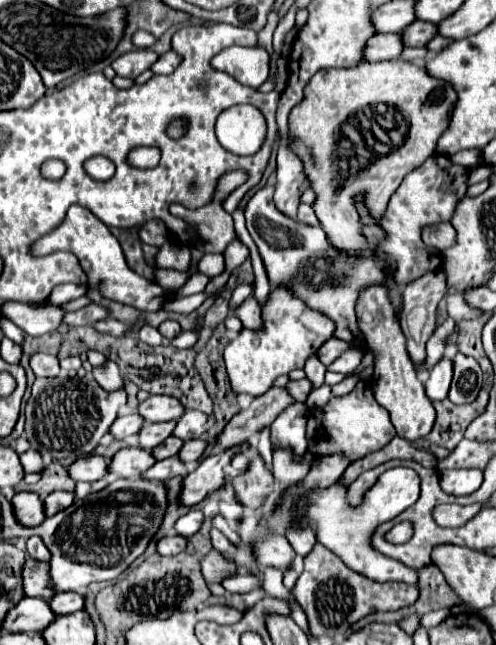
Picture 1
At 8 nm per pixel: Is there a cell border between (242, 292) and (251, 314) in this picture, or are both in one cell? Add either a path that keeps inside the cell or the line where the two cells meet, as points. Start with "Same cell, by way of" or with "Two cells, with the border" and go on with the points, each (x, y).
Two cells, with the border (235, 314), (236, 310), (242, 305), (242, 302), (245, 302), (252, 294)

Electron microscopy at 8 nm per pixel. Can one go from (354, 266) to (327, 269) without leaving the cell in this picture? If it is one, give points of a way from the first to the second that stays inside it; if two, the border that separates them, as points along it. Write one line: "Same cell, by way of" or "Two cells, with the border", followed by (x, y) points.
Same cell, by way of (340, 267)

